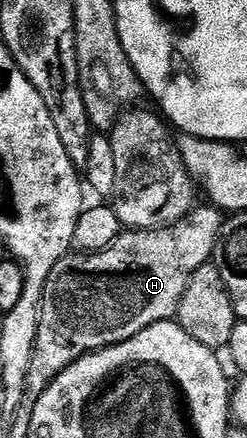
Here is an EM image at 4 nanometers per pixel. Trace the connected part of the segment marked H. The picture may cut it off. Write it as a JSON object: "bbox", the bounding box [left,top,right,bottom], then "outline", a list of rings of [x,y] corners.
{"bbox":[25,207,225,406],"outline":[[[214,207],[199,208],[192,208],[179,221],[164,225],[162,229],[120,232],[119,238],[101,251],[75,251],[55,264],[44,283],[43,296],[39,303],[35,347],[31,353],[31,362],[27,365],[25,401],[28,406],[36,405],[56,375],[63,369],[68,369],[86,353],[96,353],[98,349],[108,349],[110,345],[127,341],[133,335],[145,331],[145,327],[158,321],[172,320],[178,314],[181,295],[193,271],[212,260],[225,220],[224,214]]]}

